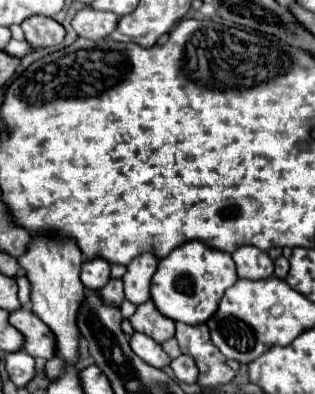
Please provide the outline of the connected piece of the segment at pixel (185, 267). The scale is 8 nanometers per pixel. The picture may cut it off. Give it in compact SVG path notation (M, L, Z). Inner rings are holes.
M188 242L158 262L150 294L164 316L184 324L204 324L218 310L224 290L234 286L236 280L236 266L230 254L212 250L202 242Z

